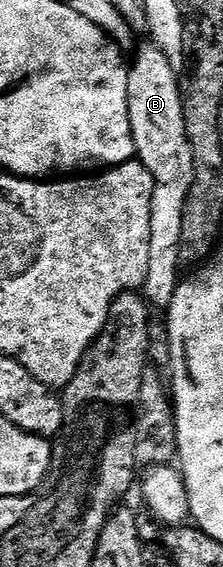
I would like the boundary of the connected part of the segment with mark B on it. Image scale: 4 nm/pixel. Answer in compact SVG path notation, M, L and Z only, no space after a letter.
M146 43L135 50L136 58L128 65L128 118L130 131L136 144L136 157L150 171L154 181L154 191L150 199L150 268L146 270L146 279L142 286L142 296L153 310L167 310L174 299L174 291L179 287L182 274L182 262L178 255L178 243L182 241L182 211L194 183L196 160L194 151L190 151L190 139L186 135L186 119L180 98L181 82L176 81L176 73L168 62L168 57L159 44Z

